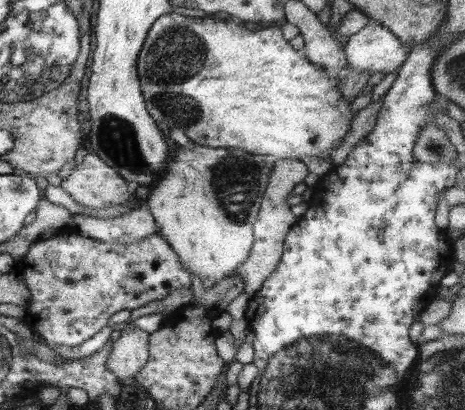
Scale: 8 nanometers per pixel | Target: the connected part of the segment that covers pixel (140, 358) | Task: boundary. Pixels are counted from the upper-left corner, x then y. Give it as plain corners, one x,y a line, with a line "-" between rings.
134,319
123,328
118,340
112,344
106,368
118,378
122,385
124,380
134,378
149,359
148,337
150,333
138,328

